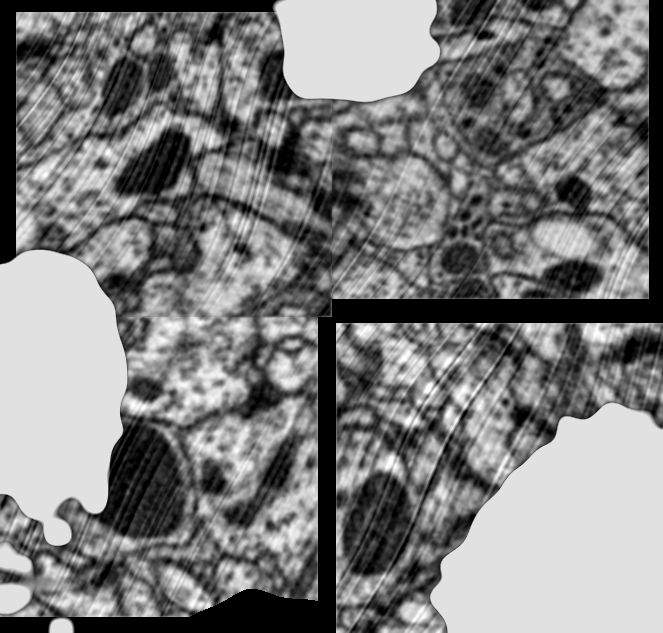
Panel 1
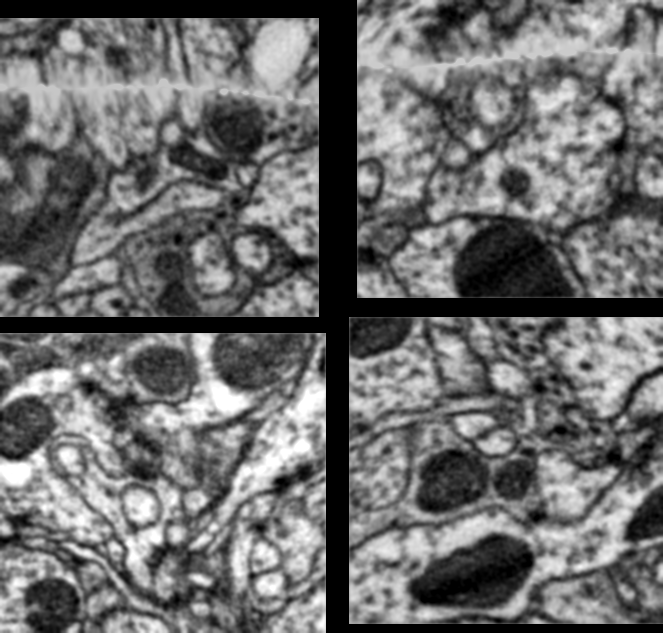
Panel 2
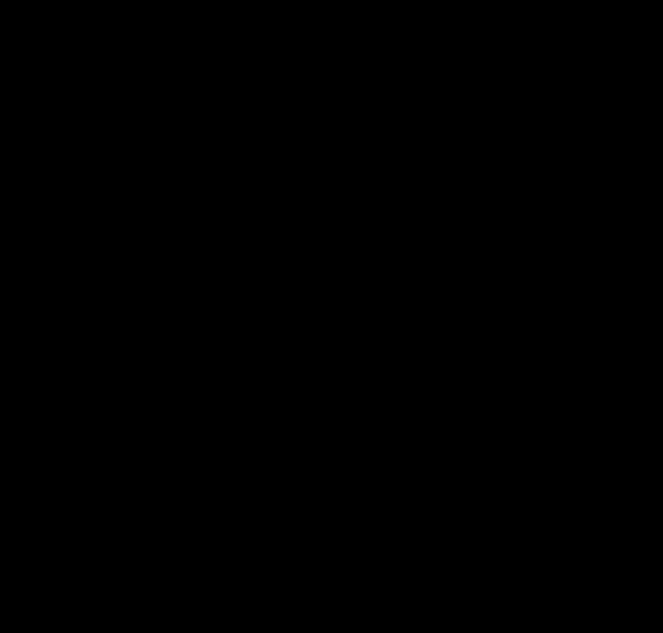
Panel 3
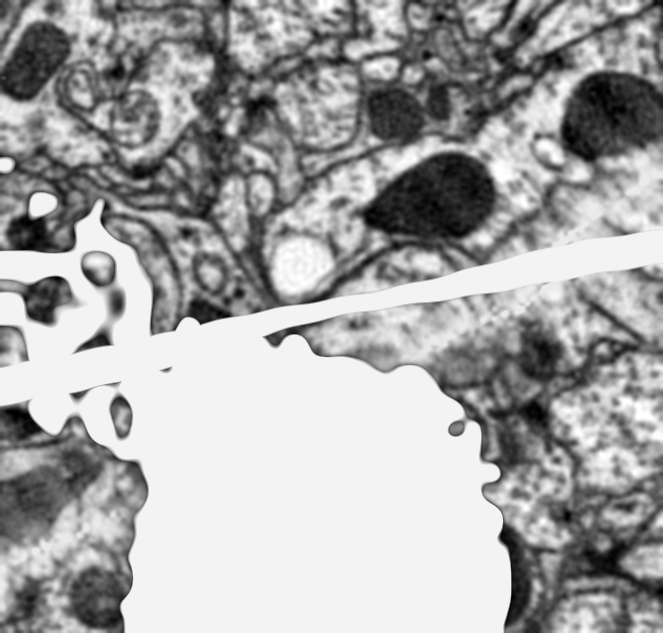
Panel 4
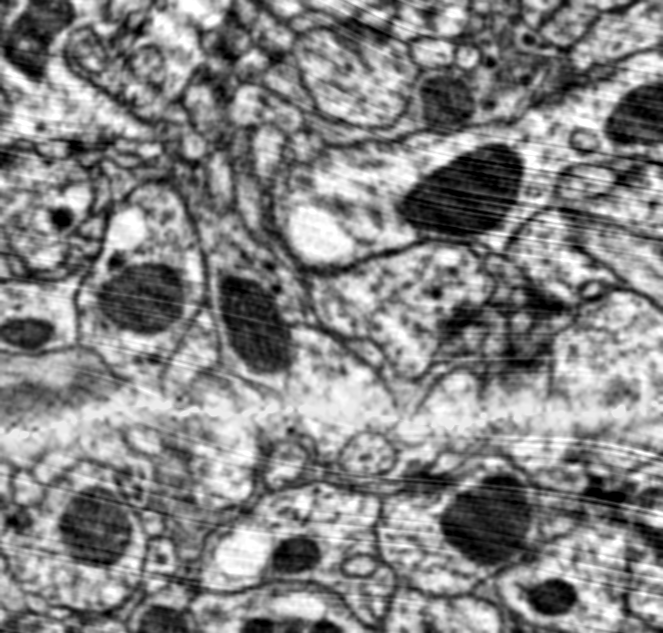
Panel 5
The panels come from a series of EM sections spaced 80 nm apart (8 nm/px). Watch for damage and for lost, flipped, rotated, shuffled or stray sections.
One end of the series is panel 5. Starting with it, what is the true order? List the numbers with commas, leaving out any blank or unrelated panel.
5, 4, 2, 1

